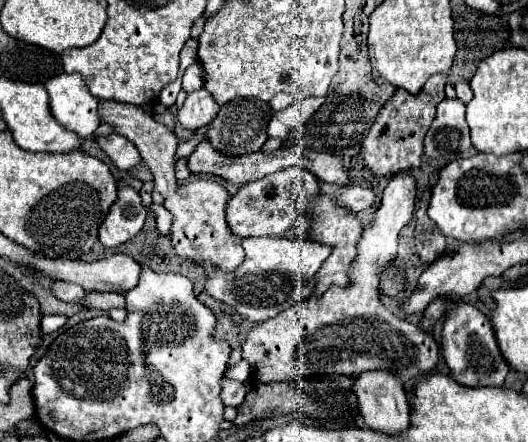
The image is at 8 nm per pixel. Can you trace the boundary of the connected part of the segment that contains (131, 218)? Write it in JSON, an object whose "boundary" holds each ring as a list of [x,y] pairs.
{"boundary":[[[119,187],[117,201],[99,227],[99,241],[105,247],[117,247],[131,241],[141,233],[145,215],[147,211],[141,205],[139,191],[135,191],[133,187]]]}

